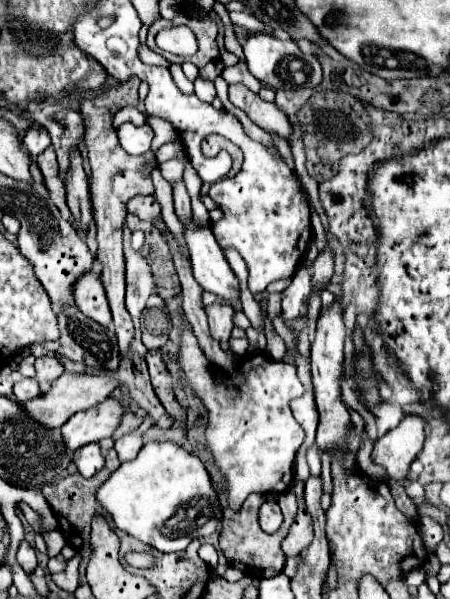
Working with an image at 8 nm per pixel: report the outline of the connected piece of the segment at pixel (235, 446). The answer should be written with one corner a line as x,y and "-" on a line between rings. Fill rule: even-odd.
188,319
182,321
182,337
180,337
178,367
180,367
180,371
184,373
184,379
188,381
188,385
190,385
190,389
192,389
194,397
196,397
196,399
202,403
202,407
208,411
206,443
208,443
208,449
210,449
210,453
212,453
212,457
214,457
214,465
216,465
218,471
222,473
222,479
224,479
222,483
224,483
224,487
226,487
226,491
228,491
228,507
238,511
240,505
242,505
242,501
244,501
250,493
282,493
282,491
286,491
286,489
290,487
290,483
294,481
294,475
292,475
292,473
294,473
294,471
292,471
292,469
294,469
294,457
296,457
298,447
300,447
302,441
304,441
304,429
298,425
298,421
294,419
294,415
292,415
292,411
290,411
290,401
302,395
302,383
300,383
298,375
296,375
296,367
294,367
294,365
288,365
288,363
284,363
284,361
274,361
274,359
270,359
270,357
264,355
264,353
254,353
254,355
244,357
244,361
242,361
240,367
238,367
238,373
242,375
242,379
238,379
236,375
224,375
224,373
218,373
216,367
212,365
212,361
210,361
210,359
204,355
204,351
200,349
198,339
194,337
194,331
192,331

